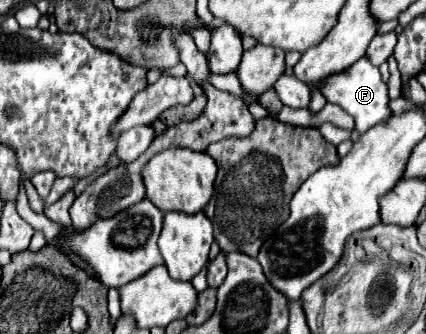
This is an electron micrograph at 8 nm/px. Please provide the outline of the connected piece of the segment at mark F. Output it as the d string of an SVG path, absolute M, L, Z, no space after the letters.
M365 56L361 60L357 60L353 66L349 66L345 72L333 74L329 80L323 80L319 84L319 92L333 104L341 106L347 114L351 114L355 118L355 130L359 134L369 130L369 124L379 124L387 118L391 118L391 110L389 110L389 96L387 96L387 86L381 80L379 68L375 68Z

